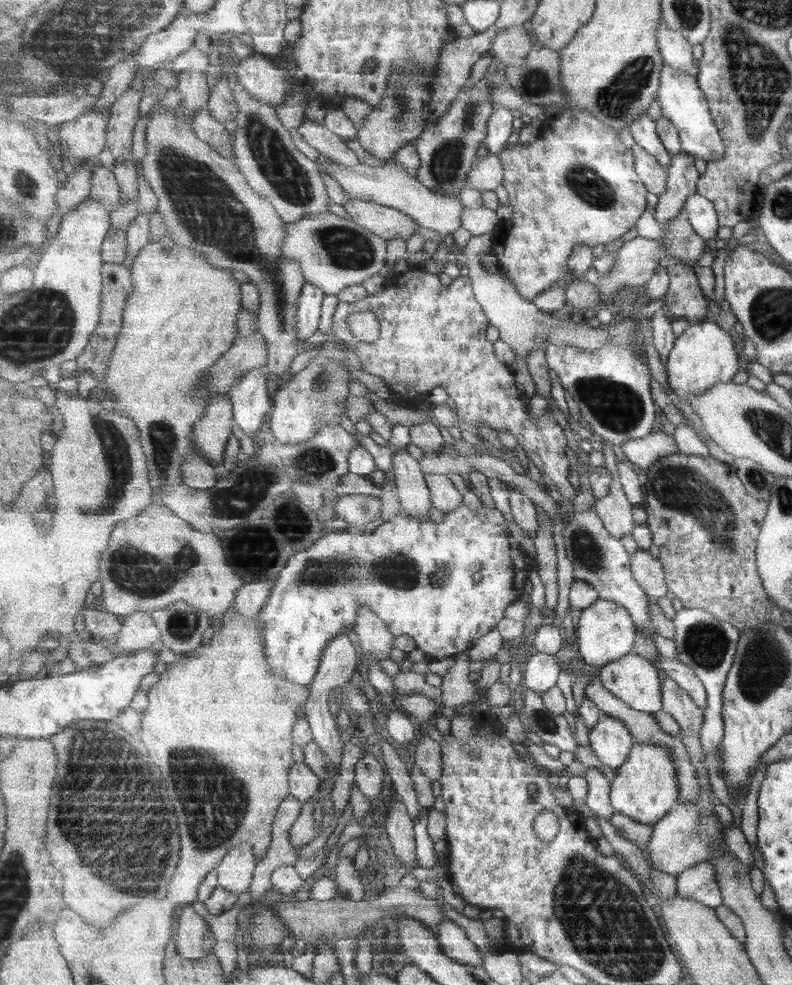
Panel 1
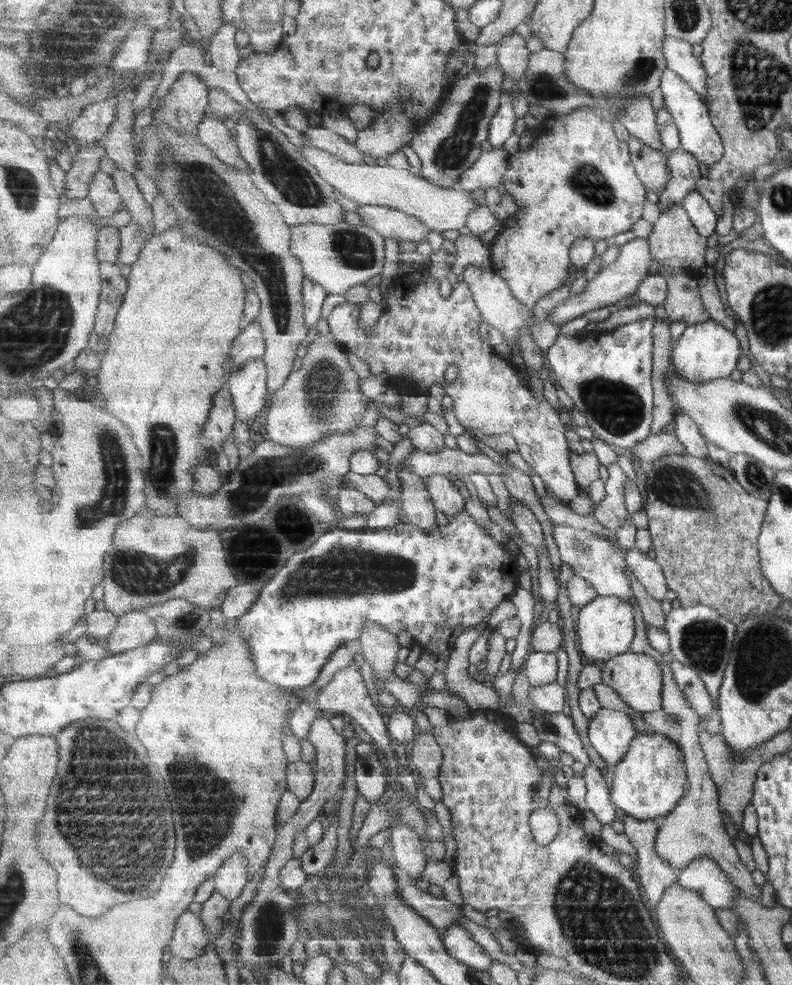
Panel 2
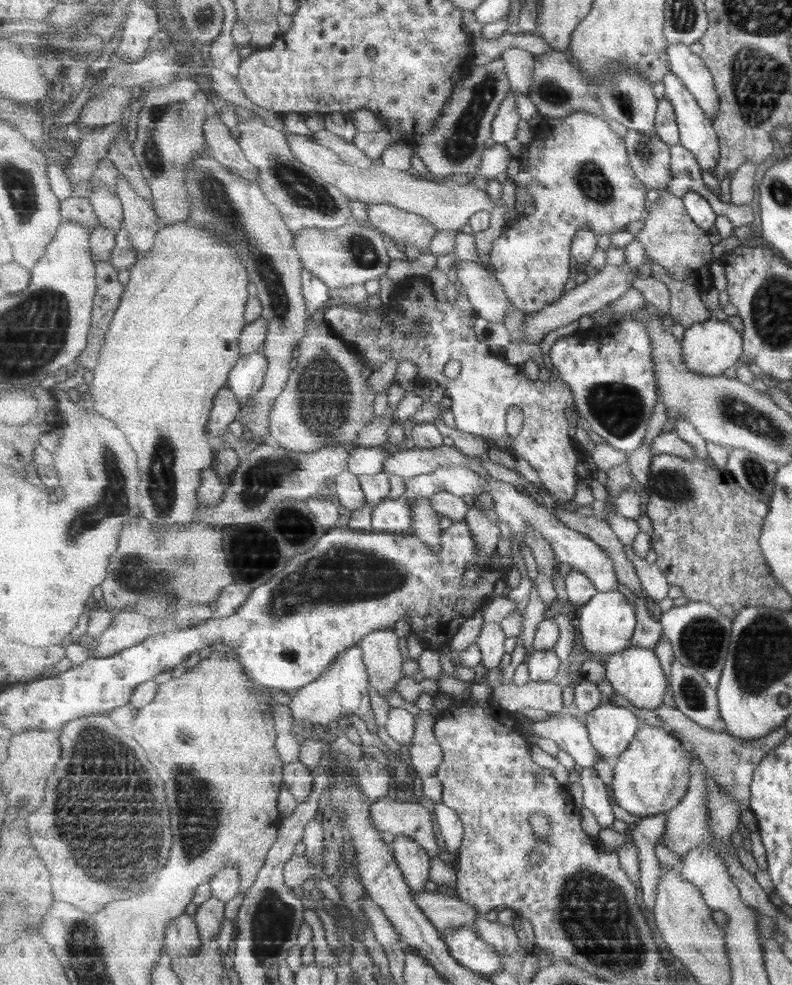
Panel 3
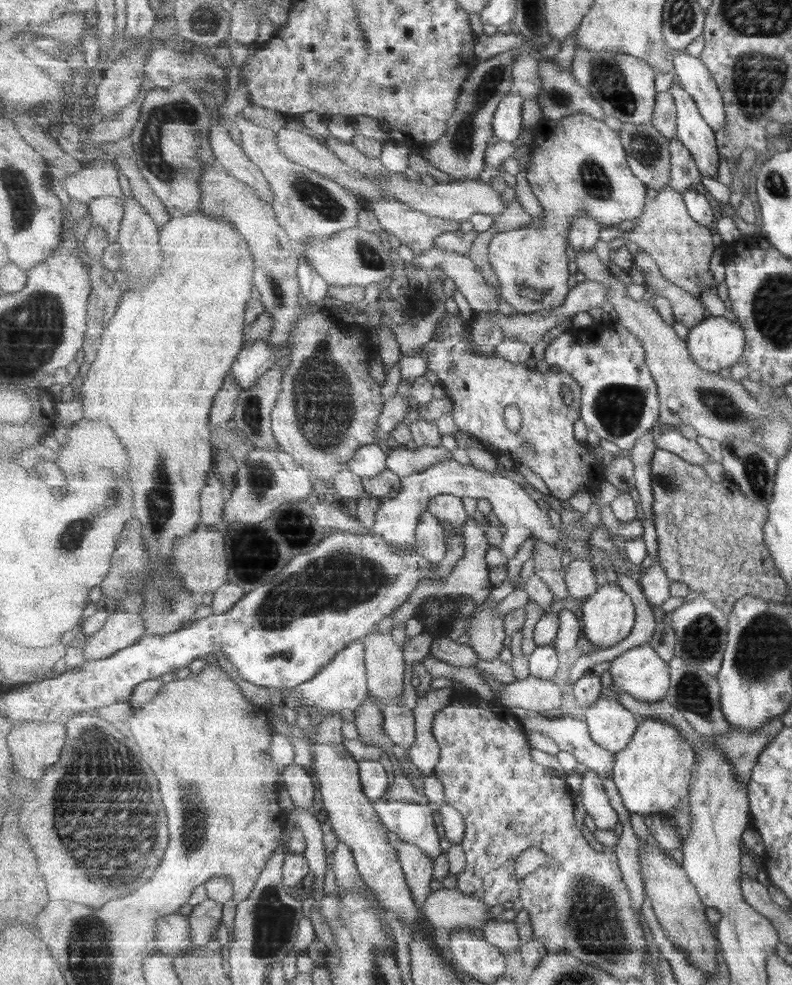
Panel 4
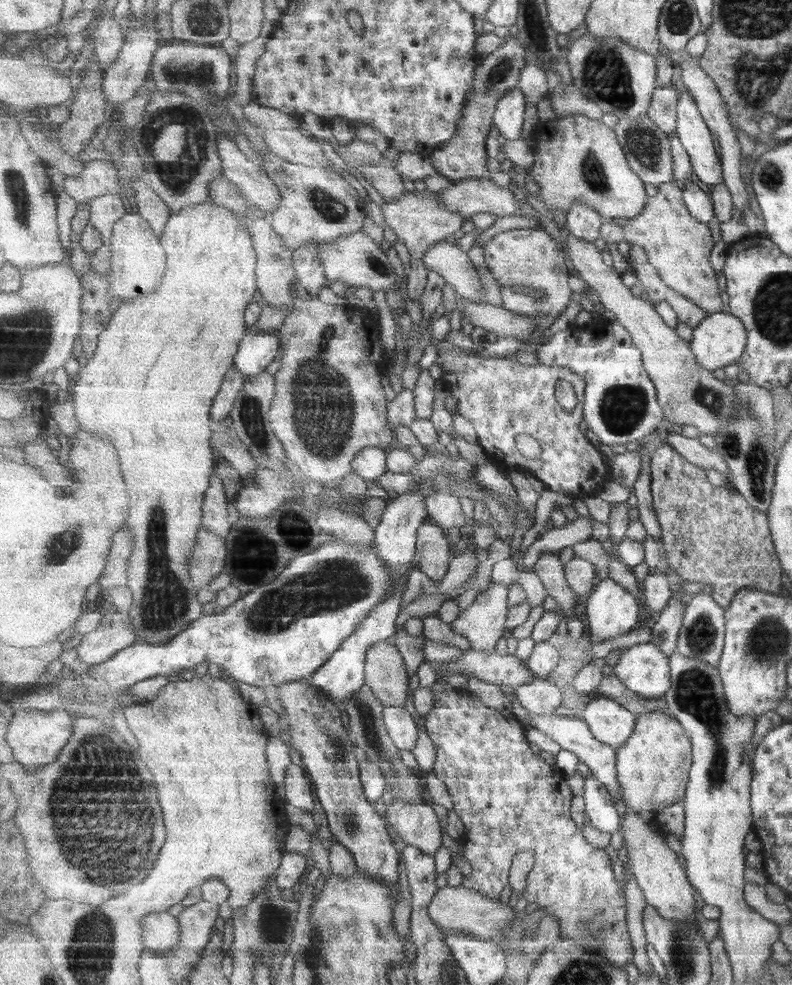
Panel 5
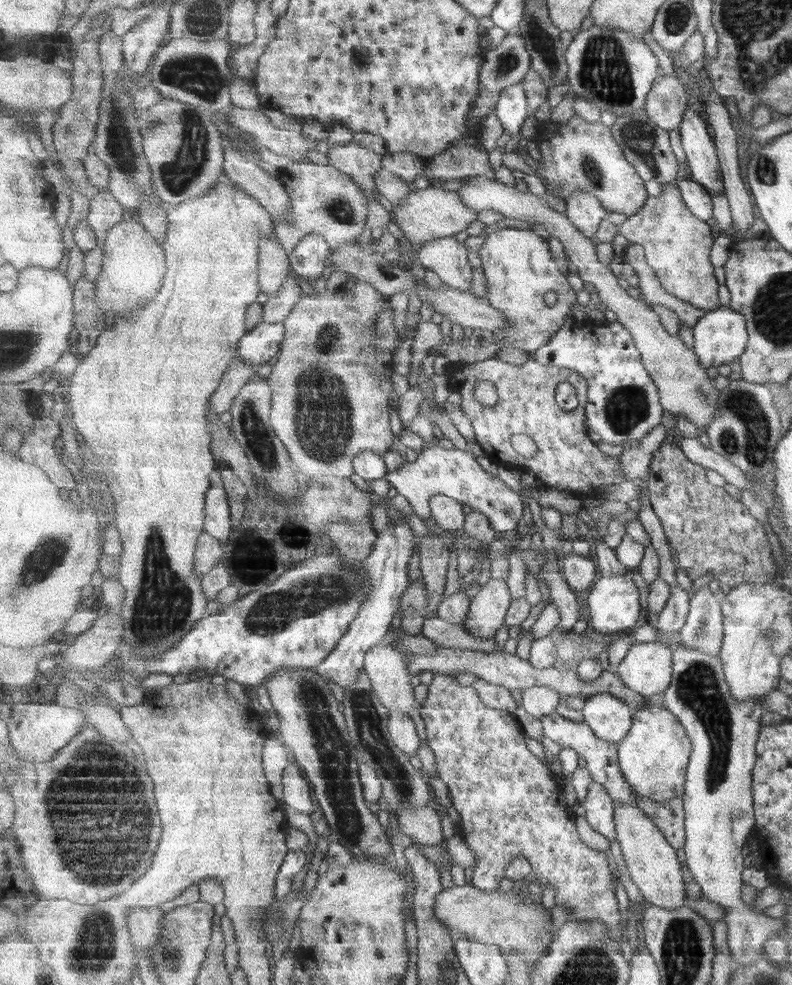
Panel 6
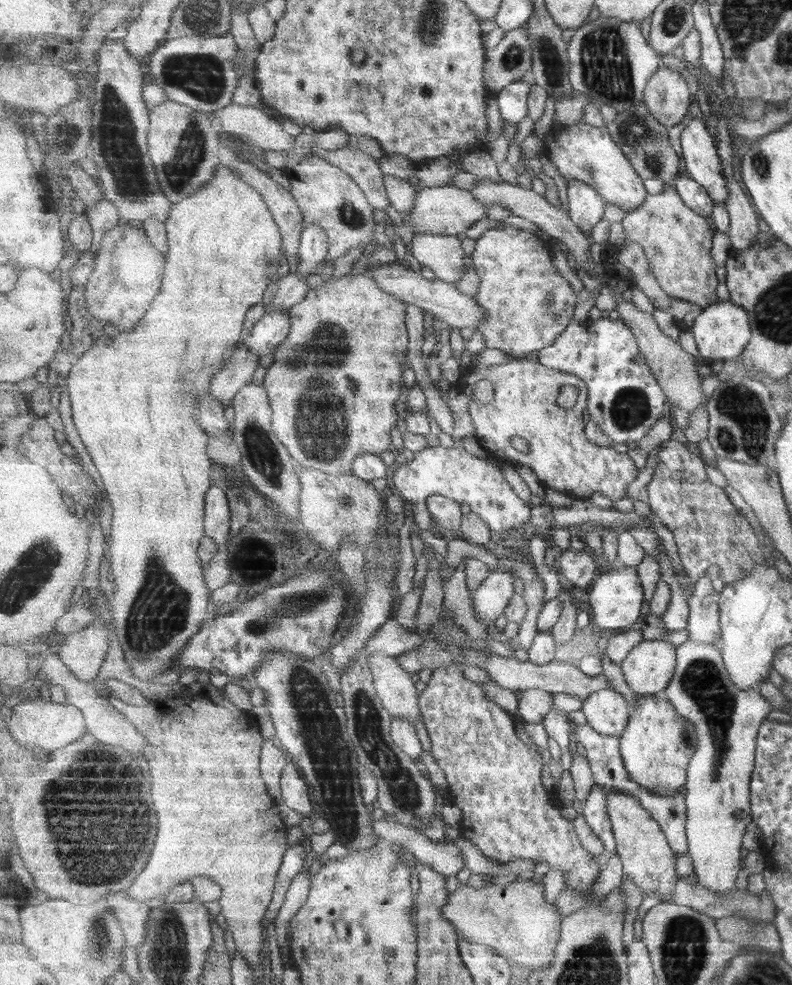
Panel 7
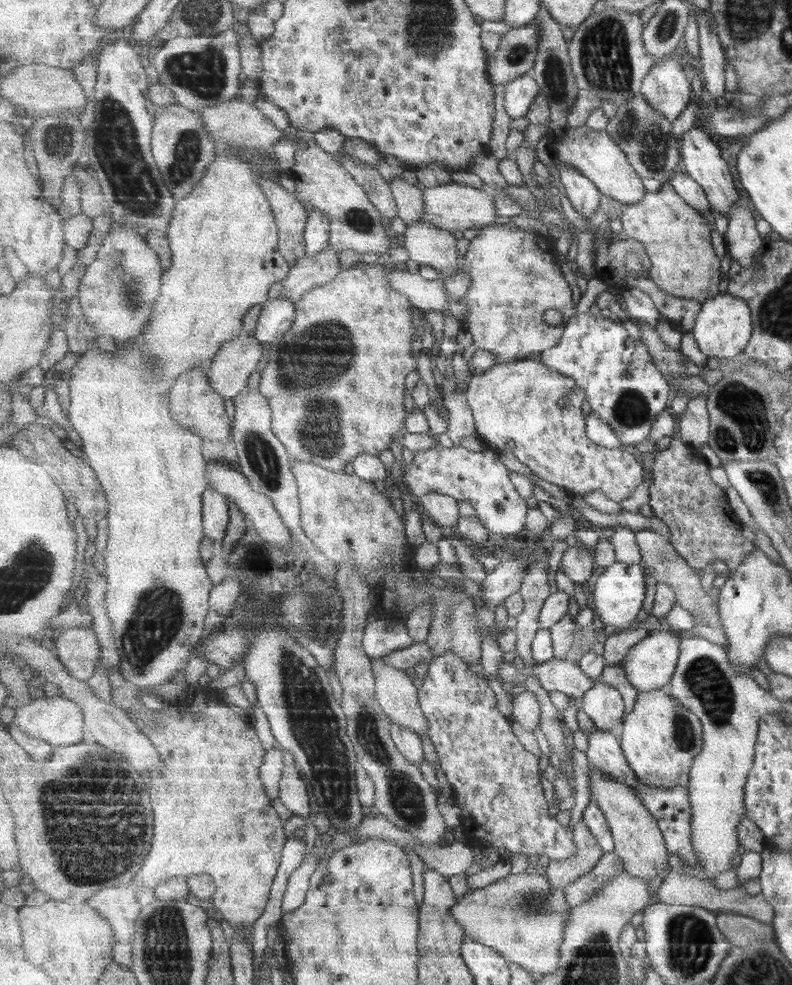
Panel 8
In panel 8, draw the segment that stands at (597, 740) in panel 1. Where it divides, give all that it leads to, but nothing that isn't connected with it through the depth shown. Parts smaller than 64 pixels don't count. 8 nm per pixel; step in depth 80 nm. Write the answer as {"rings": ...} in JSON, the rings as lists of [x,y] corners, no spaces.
{"rings":[[[602,680],[597,681],[579,702],[582,711],[590,717],[599,731],[613,730],[621,727],[624,722],[625,702],[621,698],[621,692]]]}

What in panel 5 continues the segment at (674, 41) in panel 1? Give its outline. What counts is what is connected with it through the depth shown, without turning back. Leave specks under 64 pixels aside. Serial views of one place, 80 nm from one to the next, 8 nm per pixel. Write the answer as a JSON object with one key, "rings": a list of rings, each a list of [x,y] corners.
{"rings":[[[690,58],[680,62],[681,79],[691,96],[696,100],[705,122],[707,122],[709,128],[712,129],[712,132],[718,138],[721,146],[721,162],[724,168],[724,183],[732,194],[734,206],[742,213],[745,210],[745,206],[749,204],[749,192],[747,192],[745,182],[741,178],[741,158],[745,156],[745,152],[739,146],[739,138],[737,138],[737,132],[735,132],[735,128],[732,125],[724,96],[717,88],[716,82],[707,72],[702,70],[700,62],[697,61]]]}

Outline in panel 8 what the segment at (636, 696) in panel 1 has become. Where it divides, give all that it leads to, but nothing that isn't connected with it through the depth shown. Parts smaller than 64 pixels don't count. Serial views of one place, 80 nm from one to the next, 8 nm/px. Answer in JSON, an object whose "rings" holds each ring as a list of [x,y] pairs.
{"rings":[[[671,629],[651,631],[651,634],[631,648],[624,659],[623,669],[628,682],[638,691],[663,689],[675,674],[680,659],[681,641],[677,633]]]}

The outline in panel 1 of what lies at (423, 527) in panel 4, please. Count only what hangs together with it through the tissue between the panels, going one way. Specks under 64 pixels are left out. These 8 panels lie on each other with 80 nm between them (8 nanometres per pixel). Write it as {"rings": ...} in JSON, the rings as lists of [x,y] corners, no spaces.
{"rings":[[[405,448],[395,451],[393,469],[402,513],[423,522],[429,521],[429,511],[434,504],[420,459],[411,456]]]}

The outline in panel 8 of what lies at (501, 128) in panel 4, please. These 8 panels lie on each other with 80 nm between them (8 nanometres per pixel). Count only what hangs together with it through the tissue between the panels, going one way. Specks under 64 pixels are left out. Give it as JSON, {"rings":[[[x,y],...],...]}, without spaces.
{"rings":[[[531,73],[525,74],[509,83],[505,95],[505,108],[509,116],[515,120],[529,114],[535,97],[541,93],[540,86],[532,78]]]}

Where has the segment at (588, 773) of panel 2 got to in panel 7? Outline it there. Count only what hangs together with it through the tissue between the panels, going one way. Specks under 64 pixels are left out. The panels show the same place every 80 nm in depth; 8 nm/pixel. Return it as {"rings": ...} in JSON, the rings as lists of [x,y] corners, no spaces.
{"rings":[[[600,785],[593,788],[593,792],[587,798],[585,808],[582,811],[582,815],[593,833],[599,836],[599,839],[604,842],[605,848],[609,852],[615,853],[617,841],[608,812],[607,798],[605,798]]]}

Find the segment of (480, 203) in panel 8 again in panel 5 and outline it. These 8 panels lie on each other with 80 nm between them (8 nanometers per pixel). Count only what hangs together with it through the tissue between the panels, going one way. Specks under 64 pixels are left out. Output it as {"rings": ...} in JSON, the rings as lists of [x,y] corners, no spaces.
{"rings":[[[407,188],[407,192],[396,200],[385,201],[380,206],[386,216],[386,225],[394,231],[399,241],[402,241],[411,254],[412,270],[408,275],[408,296],[411,300],[419,302],[428,284],[429,270],[424,263],[425,253],[439,241],[451,239],[453,232],[463,228],[463,222],[469,220],[469,216],[462,216],[458,212],[448,210],[444,202],[436,196],[436,192],[426,189],[417,192]]]}

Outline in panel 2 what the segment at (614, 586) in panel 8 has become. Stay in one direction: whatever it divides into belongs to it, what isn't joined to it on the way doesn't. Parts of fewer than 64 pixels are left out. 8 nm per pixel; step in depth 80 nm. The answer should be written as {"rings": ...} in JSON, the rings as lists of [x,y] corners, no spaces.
{"rings":[[[598,594],[595,600],[580,608],[578,616],[576,630],[578,643],[581,654],[590,663],[597,662],[597,660],[605,662],[630,650],[631,642],[635,638],[635,616],[633,616],[633,606],[629,601],[618,596]]]}

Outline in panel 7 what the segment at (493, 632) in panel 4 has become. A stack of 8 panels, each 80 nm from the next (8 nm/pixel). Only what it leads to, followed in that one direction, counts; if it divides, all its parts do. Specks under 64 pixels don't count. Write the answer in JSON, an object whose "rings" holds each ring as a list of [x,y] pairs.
{"rings":[[[497,570],[474,591],[474,609],[481,622],[494,623],[506,611],[510,600],[515,596],[515,580],[512,575],[509,570]]]}

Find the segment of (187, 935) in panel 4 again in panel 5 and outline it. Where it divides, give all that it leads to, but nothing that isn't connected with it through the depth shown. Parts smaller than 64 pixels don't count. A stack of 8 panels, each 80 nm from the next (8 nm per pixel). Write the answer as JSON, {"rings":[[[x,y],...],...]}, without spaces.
{"rings":[[[152,912],[143,920],[145,946],[158,954],[168,954],[178,945],[178,936],[182,928],[173,914]]]}

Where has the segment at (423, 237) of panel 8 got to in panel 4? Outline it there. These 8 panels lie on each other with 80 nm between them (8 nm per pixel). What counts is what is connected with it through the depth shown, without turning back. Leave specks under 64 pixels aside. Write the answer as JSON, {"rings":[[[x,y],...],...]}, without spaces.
{"rings":[[[435,247],[415,257],[413,263],[424,267],[427,274],[435,269],[445,272],[475,314],[497,313],[499,310],[499,290],[487,284],[475,261],[468,254],[462,255]]]}

